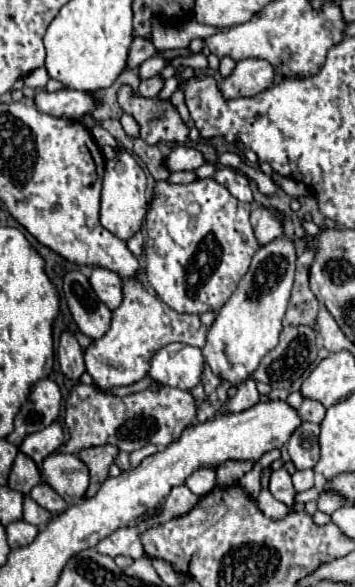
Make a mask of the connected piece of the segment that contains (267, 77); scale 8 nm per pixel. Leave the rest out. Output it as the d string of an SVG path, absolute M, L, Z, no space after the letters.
M242 59L236 63L236 69L230 77L220 83L224 99L252 97L260 91L266 91L274 81L274 69L262 59Z

